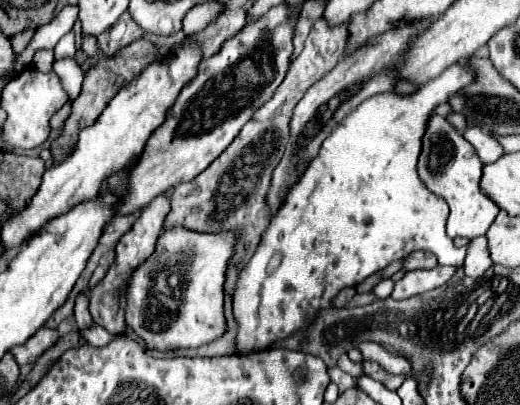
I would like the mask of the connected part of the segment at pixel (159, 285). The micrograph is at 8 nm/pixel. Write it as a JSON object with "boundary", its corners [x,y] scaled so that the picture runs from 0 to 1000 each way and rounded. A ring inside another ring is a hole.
{"boundary":[[[348,560],[310,575],[294,630],[260,664],[244,714],[244,802],[279,842],[283,862],[375,862],[429,827],[429,694],[452,585],[452,575],[371,575]]]}

